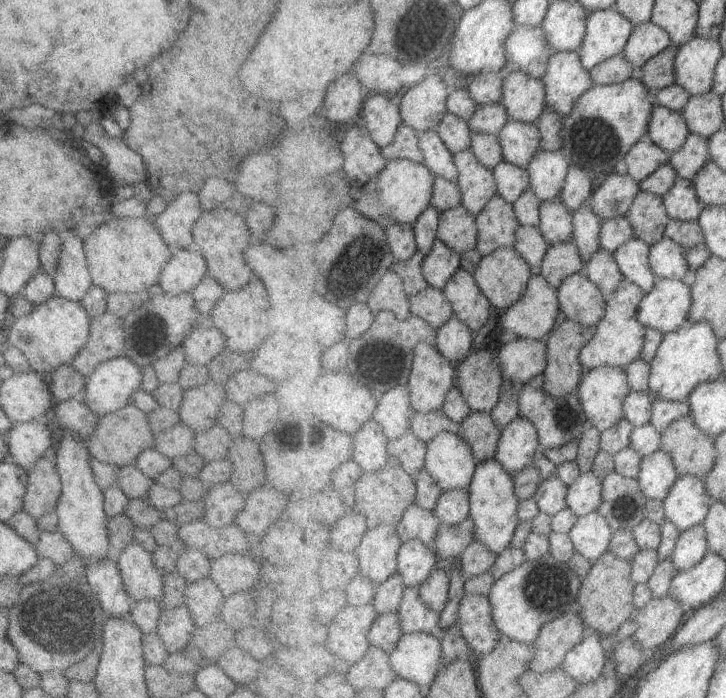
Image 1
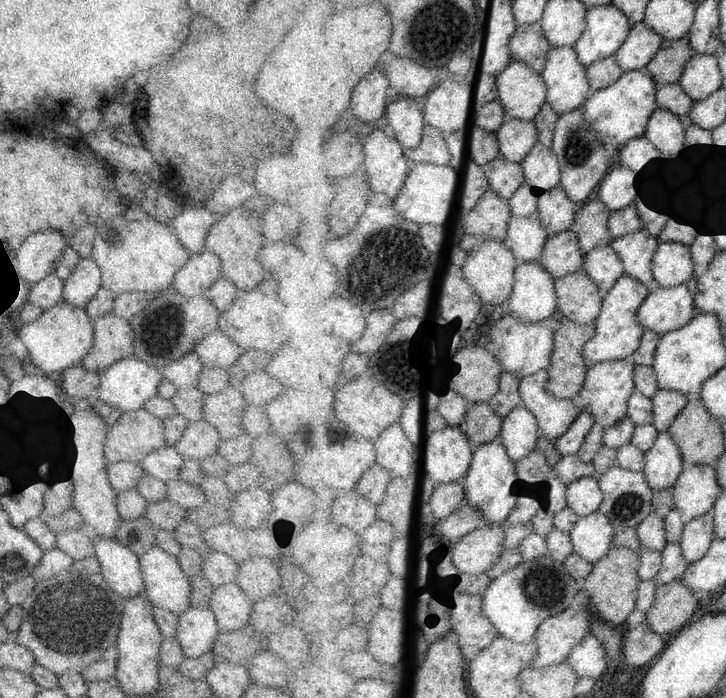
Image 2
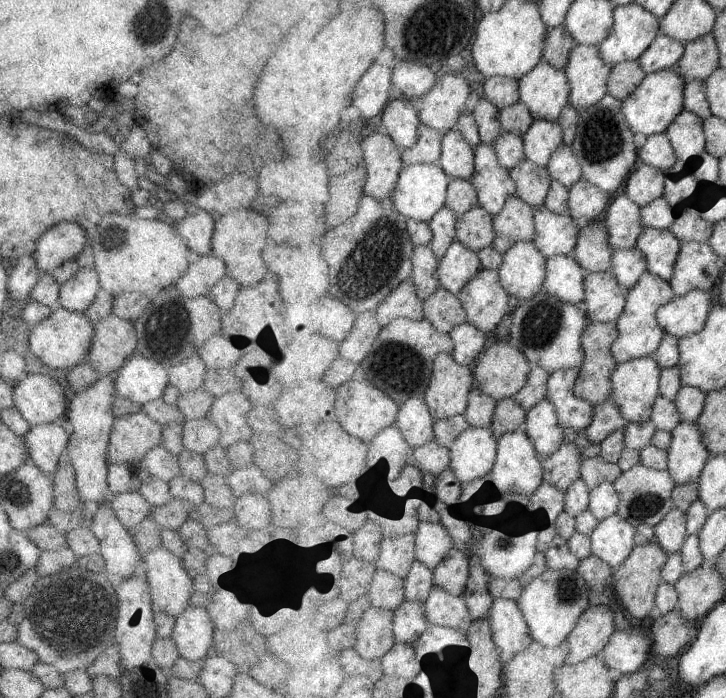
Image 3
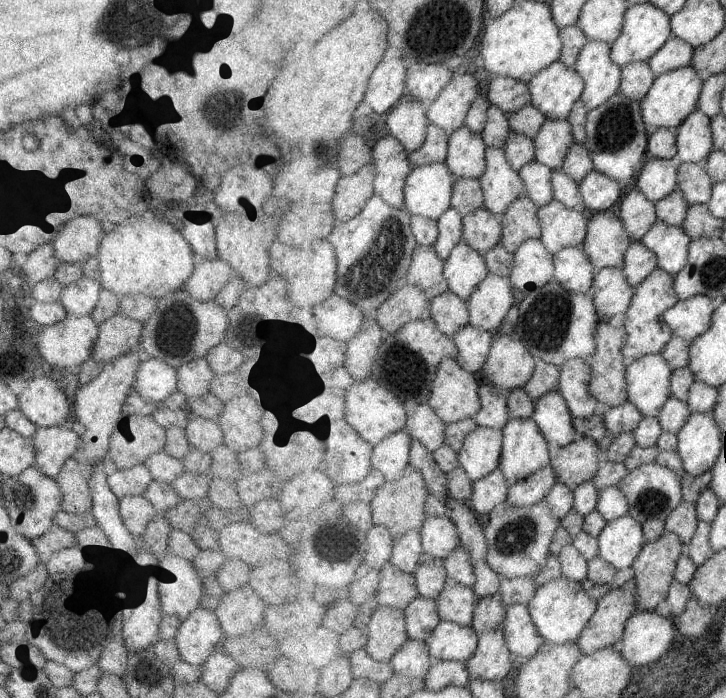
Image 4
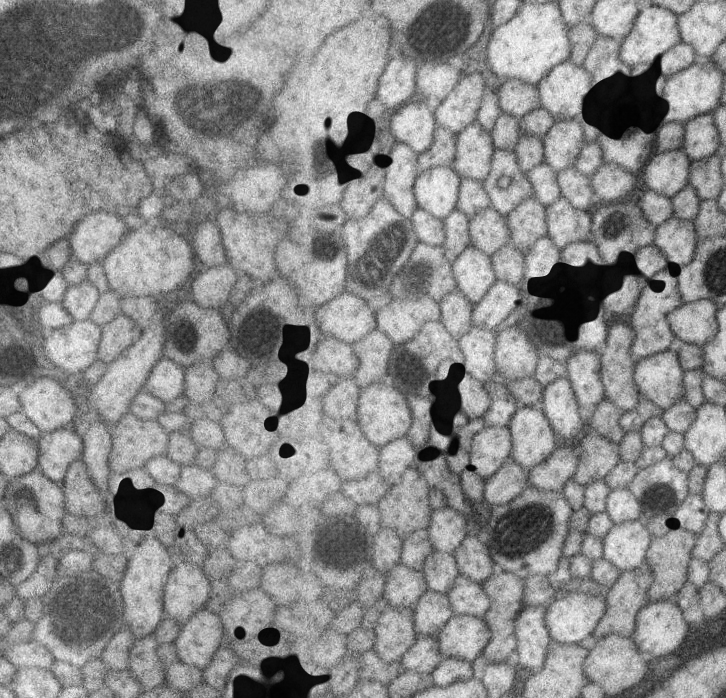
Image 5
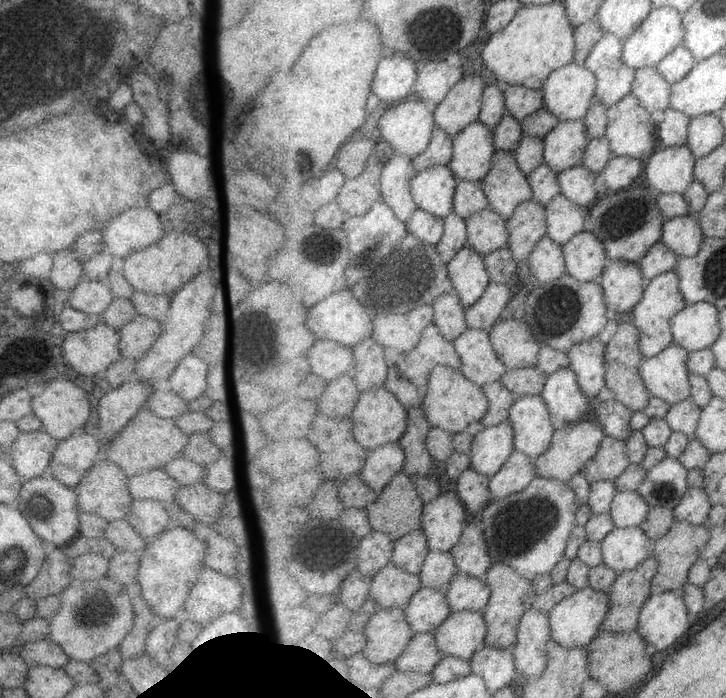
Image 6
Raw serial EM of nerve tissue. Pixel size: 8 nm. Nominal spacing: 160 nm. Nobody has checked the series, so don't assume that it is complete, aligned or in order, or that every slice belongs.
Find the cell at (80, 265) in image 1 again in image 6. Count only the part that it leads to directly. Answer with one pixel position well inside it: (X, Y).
(90, 297)

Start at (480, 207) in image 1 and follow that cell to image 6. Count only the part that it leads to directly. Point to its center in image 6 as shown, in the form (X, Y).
(507, 187)

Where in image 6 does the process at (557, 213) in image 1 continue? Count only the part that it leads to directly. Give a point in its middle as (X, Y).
(622, 173)

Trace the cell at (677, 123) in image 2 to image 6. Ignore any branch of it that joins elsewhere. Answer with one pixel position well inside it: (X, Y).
(707, 133)

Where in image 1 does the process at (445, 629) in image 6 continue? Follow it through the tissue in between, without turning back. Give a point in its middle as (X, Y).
(419, 657)

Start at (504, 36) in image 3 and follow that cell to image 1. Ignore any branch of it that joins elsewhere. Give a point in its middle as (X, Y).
(480, 45)

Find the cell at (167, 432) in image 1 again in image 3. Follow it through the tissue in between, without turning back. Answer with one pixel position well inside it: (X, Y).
(198, 436)

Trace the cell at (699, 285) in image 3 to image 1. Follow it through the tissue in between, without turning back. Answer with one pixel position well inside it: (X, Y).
(670, 260)

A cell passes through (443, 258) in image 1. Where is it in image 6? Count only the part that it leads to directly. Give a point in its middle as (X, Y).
(468, 271)

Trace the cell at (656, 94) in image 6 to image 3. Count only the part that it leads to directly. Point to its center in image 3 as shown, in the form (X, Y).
(627, 77)

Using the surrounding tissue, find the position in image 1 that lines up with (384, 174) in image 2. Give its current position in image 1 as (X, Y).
(369, 172)

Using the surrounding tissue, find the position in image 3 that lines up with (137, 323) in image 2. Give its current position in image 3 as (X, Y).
(131, 322)

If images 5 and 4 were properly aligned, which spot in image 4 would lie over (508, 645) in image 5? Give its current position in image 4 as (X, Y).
(508, 645)

